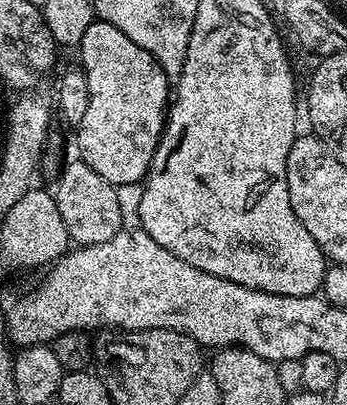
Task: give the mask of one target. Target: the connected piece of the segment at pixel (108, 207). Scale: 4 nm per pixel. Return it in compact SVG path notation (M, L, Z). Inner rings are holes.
M73 159L69 165L67 162L61 168L55 181L54 196L58 211L62 214L62 223L66 223L68 239L73 246L106 243L125 228L124 209L120 206L119 195L116 194L119 193L117 186L102 179L102 175L94 171L94 167L90 167L85 161Z

